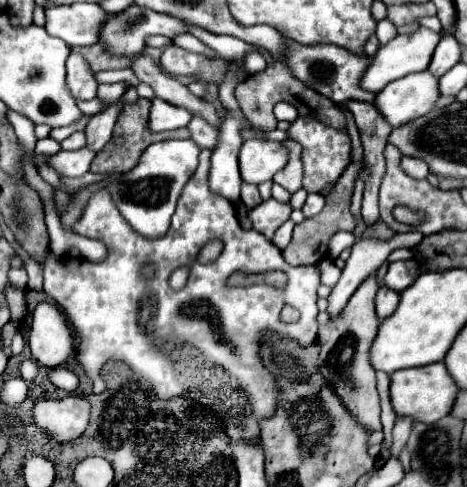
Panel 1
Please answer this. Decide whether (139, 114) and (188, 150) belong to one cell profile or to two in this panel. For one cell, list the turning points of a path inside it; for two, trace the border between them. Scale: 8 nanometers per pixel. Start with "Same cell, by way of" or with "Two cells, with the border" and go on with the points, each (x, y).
Two cells, with the border (124, 174), (139, 164), (141, 155), (147, 150), (149, 145), (164, 140), (187, 140), (191, 138)

